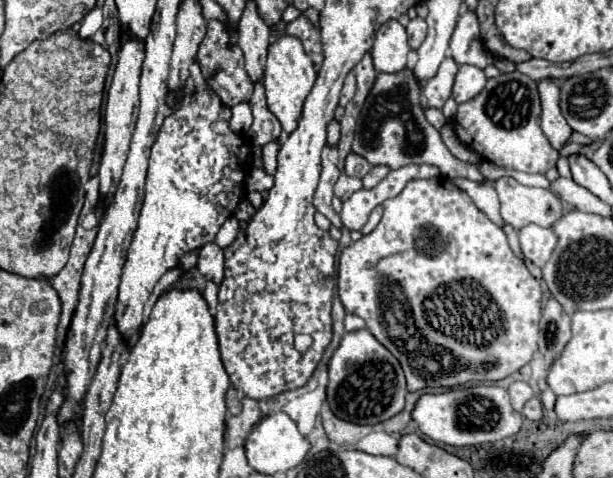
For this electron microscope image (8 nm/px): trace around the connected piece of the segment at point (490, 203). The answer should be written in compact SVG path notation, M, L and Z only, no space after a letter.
M455 178L453 184L469 194L469 198L477 204L481 212L487 214L489 220L493 220L497 226L503 226L503 218L499 216L499 198L493 188L493 182L473 182L467 178Z

